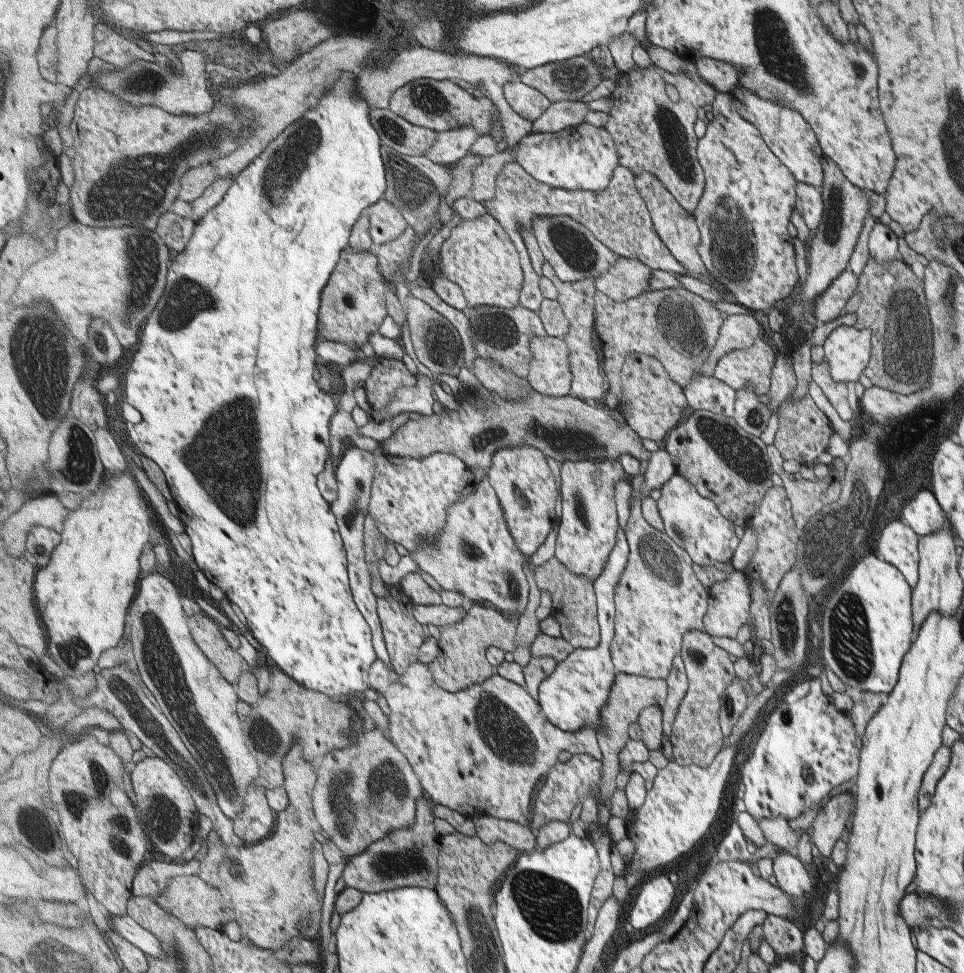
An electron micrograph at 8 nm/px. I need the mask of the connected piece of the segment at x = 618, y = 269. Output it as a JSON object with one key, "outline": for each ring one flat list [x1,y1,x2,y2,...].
{"outline":[[620,256,609,272,597,280,597,288,619,302,631,300,648,290,651,269,636,258]]}

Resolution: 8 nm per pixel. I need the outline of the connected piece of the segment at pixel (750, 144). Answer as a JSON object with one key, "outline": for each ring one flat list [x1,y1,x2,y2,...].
{"outline":[[719,92,710,104,712,119,705,122,705,134,697,139,696,145,697,162,704,174,704,190,691,214,700,232,696,251,708,273,724,282,740,306,761,316,787,301,800,281,791,236,787,232,791,206,795,204,795,179,734,104,731,93]]}

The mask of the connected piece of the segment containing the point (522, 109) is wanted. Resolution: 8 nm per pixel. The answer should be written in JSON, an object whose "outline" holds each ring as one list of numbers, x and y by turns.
{"outline":[[520,80,505,83,503,90,511,108,533,123,552,106,551,98]]}

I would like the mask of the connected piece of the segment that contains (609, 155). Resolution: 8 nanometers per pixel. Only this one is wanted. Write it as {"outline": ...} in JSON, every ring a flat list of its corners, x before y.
{"outline":[[584,123,558,132,533,133,517,145,518,163,537,180,553,188,603,191,612,184,619,166,619,152,613,136,605,128]]}

